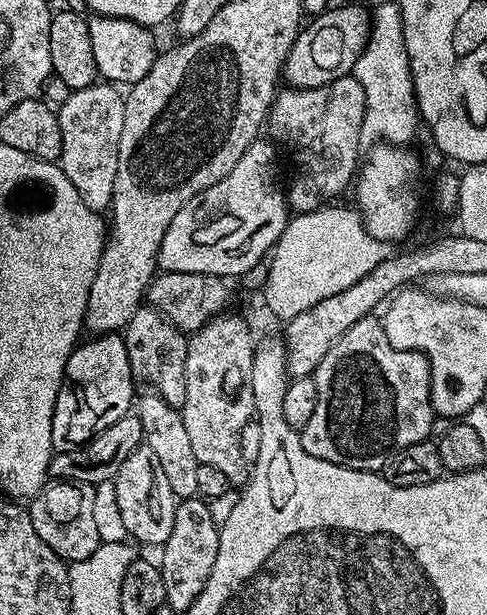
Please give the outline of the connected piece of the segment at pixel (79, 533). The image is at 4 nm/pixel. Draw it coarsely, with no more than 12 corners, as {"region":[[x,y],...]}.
{"region":[[51,480],[29,502],[36,535],[67,563],[99,545],[93,485]]}

